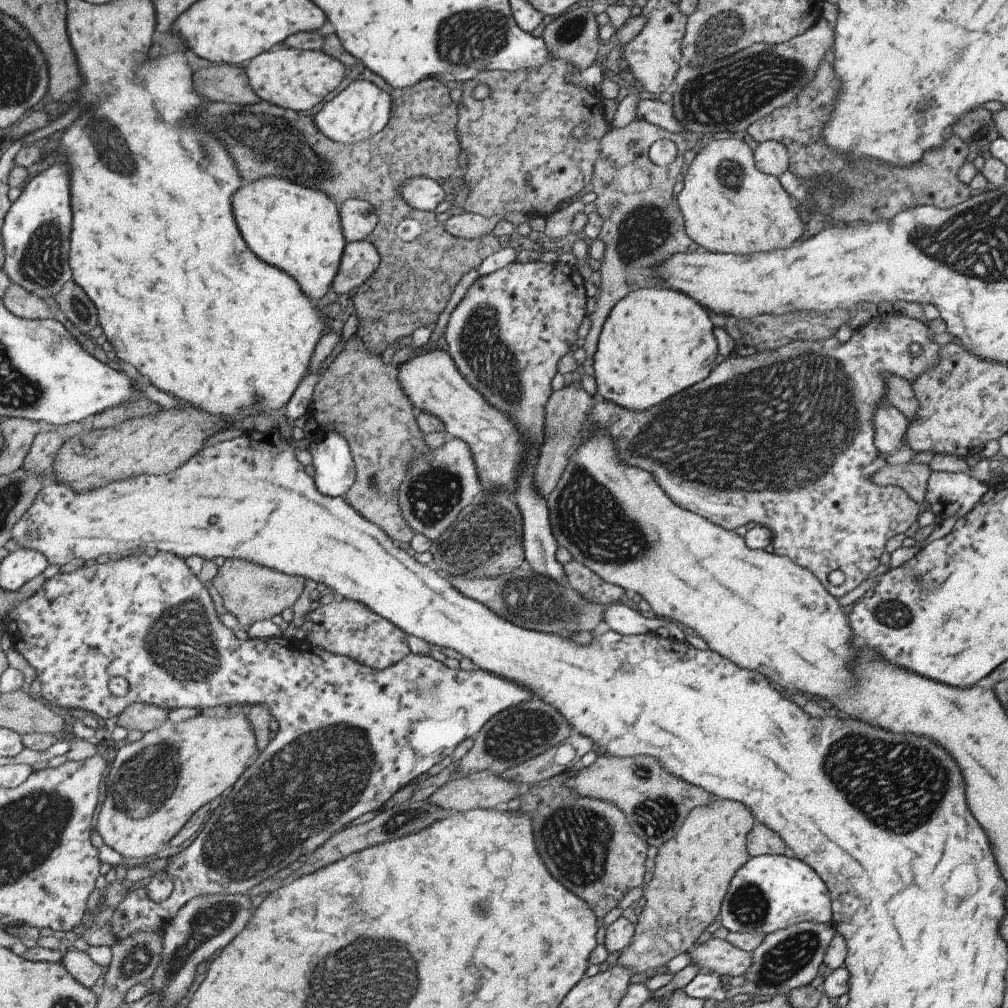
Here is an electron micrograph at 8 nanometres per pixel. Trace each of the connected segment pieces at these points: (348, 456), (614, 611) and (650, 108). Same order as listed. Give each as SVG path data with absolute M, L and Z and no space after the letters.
M339 432L313 441L309 450L316 469L317 488L328 497L345 497L357 478L356 462L350 444Z
M620 603L608 605L602 620L611 630L622 635L653 633L658 626L665 624L663 619L645 618L635 609Z
M657 98L639 99L635 112L637 118L645 119L652 125L658 126L666 131L672 133L684 131L684 126L677 122L669 102L663 103Z

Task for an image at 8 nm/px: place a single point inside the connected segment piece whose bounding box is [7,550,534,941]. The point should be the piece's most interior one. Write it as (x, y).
(349, 736)

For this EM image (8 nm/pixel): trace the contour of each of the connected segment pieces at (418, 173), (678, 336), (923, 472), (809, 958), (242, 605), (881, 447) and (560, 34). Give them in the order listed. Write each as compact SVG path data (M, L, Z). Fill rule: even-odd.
M426 78L417 84L394 89L391 92L395 102L392 120L381 132L360 143L336 141L318 127L315 117L284 109L269 101L261 100L250 105L209 101L202 108L200 122L227 147L244 182L265 175L279 175L329 193L338 206L344 200L360 198L372 202L377 209L379 224L364 241L371 242L377 248L381 262L372 277L354 295L355 310L360 315L357 332L372 353L382 353L389 344L411 337L416 328L436 321L445 306L449 306L449 298L453 298L453 290L457 290L462 273L479 268L485 258L501 250L498 236L489 234L476 239L456 237L446 230L443 222L435 219L433 211L416 209L398 194L398 186L413 177L431 177L443 183L459 170L459 156L463 151L457 128L460 114L449 89L438 78Z
M667 287L632 290L603 321L592 354L595 397L627 410L645 411L702 381L715 366L717 343L707 311Z
M900 464L885 465L870 476L870 481L876 485L895 485L902 488L910 499L919 505L919 512L930 509L925 502L927 479L930 475L927 465Z
M798 922L774 930L763 937L763 940L751 952L751 967L743 974L743 988L749 996L785 995L790 990L808 985L819 972L819 964L824 962L824 954L835 933L833 926L820 926L817 922Z
M229 557L218 570L213 586L225 602L225 608L236 616L238 626L253 626L257 621L273 618L285 608L294 607L305 592L305 577L290 575L245 559Z
M881 401L873 409L871 426L874 445L882 457L894 454L904 443L907 419L888 401Z
M577 2L569 6L569 13L560 14L544 26L541 38L549 47L553 59L561 59L573 65L576 70L585 70L596 59L597 23L595 23L594 8L585 6L585 2Z

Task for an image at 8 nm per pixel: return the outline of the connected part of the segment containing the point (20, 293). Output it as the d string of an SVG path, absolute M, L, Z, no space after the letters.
M14 284L3 300L6 307L17 316L26 319L53 319L54 313L49 310L51 304L22 286Z

